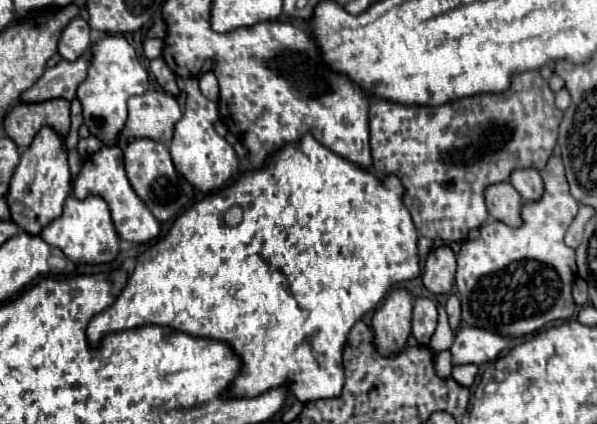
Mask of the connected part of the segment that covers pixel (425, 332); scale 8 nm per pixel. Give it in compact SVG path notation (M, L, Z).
M416 298L412 313L412 335L419 344L429 344L437 328L437 308L429 298Z

